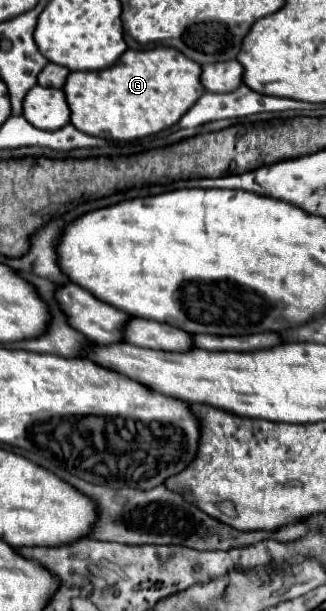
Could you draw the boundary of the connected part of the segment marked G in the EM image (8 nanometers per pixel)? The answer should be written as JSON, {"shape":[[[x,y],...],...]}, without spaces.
{"shape":[[[174,47],[148,51],[128,49],[116,65],[102,71],[70,73],[64,85],[72,109],[70,123],[94,137],[112,141],[134,141],[172,127],[200,99],[202,67]]]}

